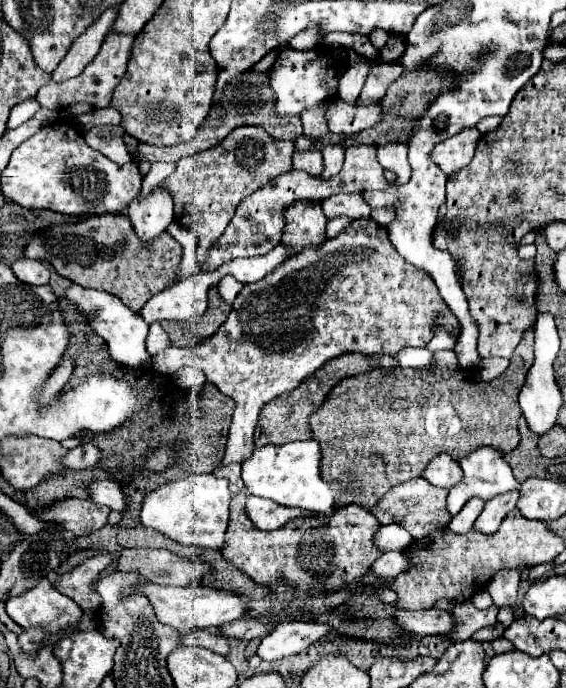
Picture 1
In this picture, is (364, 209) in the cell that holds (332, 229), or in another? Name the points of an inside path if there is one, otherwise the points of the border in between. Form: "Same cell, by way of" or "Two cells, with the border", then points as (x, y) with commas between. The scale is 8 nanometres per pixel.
Two cells, with the border (328, 220), (334, 219), (338, 216), (347, 216), (350, 220)

